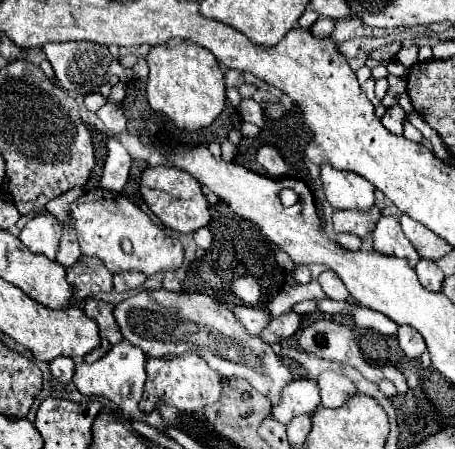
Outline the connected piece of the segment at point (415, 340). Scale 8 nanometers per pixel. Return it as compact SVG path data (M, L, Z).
M399 326L397 340L399 340L399 346L403 348L403 352L409 358L419 358L427 348L425 340L421 338L421 334L417 330L413 330L411 326Z

